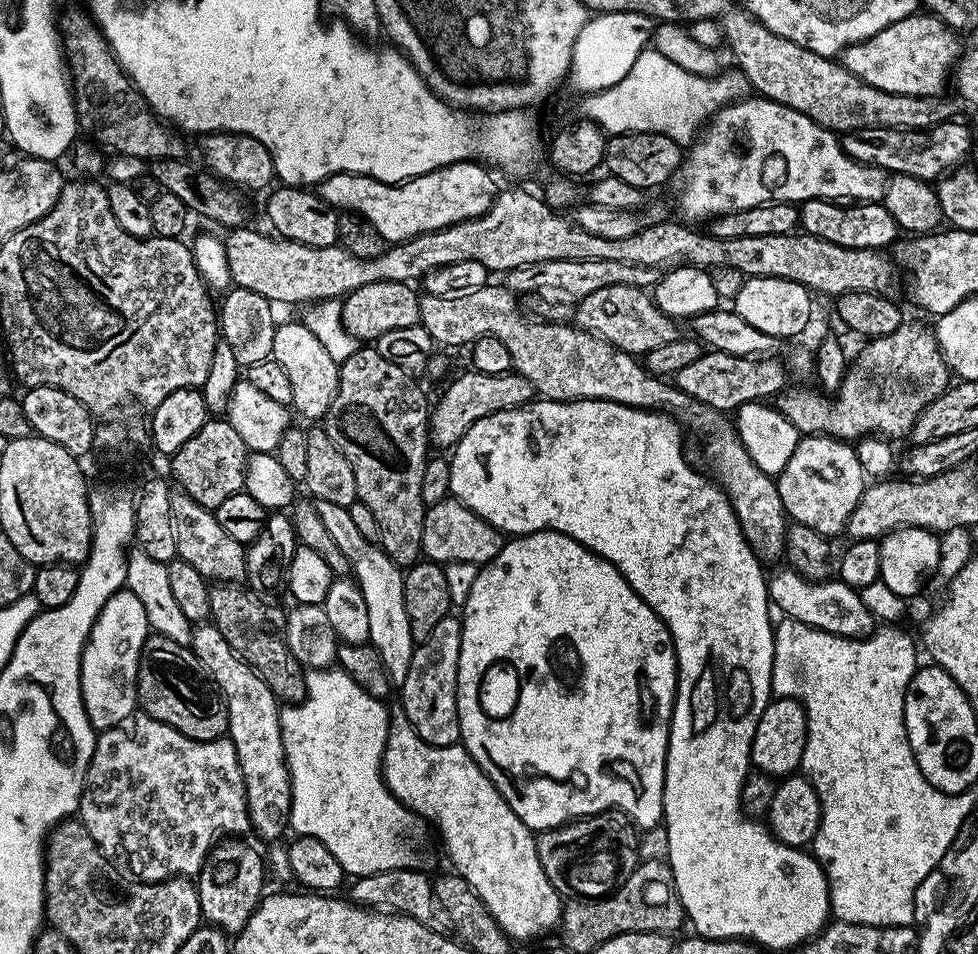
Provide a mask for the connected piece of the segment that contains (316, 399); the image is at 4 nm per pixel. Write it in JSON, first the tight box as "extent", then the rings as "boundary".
{"extent":[271,322,340,422],"boundary":[[[303,322],[296,324],[281,323],[274,334],[271,359],[286,370],[286,378],[290,378],[292,391],[291,407],[298,417],[305,416],[308,422],[316,422],[326,415],[330,402],[334,402],[334,394],[340,385],[340,365],[330,358],[326,346],[314,338],[314,334]]]}

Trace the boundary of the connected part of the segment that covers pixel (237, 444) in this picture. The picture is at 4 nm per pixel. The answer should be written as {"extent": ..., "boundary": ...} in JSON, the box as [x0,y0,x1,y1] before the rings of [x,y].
{"extent":[171,418,250,510],"boundary":[[[227,418],[220,420],[205,419],[204,425],[186,442],[186,446],[179,448],[171,457],[172,472],[176,475],[179,491],[185,492],[194,502],[209,510],[219,510],[229,503],[228,500],[235,492],[245,491],[245,472],[248,470],[250,451],[242,442],[242,437],[234,430],[234,426]]]}

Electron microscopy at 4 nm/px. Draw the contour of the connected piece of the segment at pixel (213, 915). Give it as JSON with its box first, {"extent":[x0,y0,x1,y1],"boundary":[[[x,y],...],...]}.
{"extent":[195,838,266,934],"boundary":[[[224,838],[219,841],[210,851],[208,857],[200,867],[199,876],[195,877],[196,893],[200,899],[200,915],[213,928],[219,928],[225,934],[235,934],[243,930],[250,914],[260,905],[265,895],[264,876],[266,877],[266,860],[260,856],[245,841],[240,838]]]}

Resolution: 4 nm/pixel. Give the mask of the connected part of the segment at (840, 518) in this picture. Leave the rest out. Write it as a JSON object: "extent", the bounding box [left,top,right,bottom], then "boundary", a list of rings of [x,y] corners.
{"extent":[775,434,866,538],"boundary":[[[808,434],[786,457],[784,468],[775,477],[775,484],[785,513],[795,523],[835,538],[848,527],[852,511],[864,493],[866,475],[855,447],[849,441],[823,434]]]}

